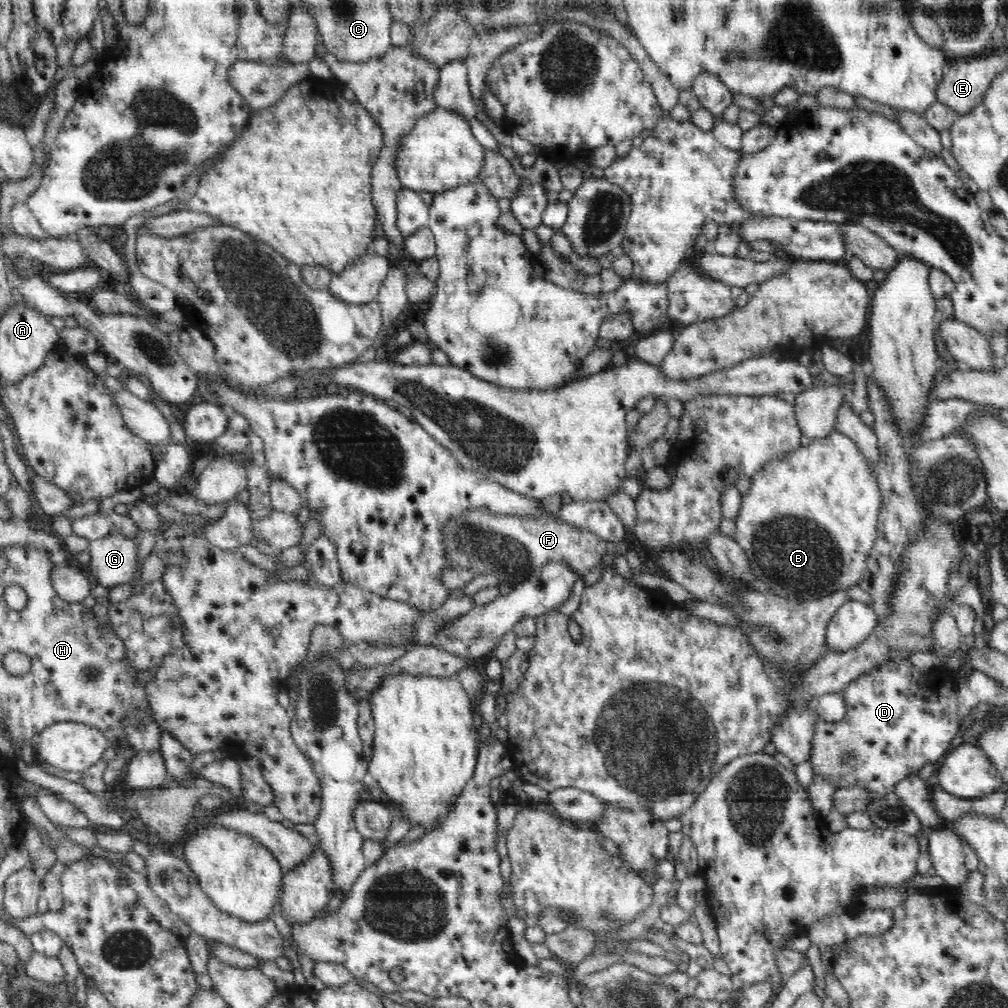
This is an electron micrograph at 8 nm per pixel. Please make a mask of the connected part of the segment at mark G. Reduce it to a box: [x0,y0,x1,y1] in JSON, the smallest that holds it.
[88,533,140,590]

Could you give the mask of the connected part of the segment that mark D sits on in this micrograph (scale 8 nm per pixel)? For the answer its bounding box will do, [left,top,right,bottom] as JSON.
[809,658,959,794]

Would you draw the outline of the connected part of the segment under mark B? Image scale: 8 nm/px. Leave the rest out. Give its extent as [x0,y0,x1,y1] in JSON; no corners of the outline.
[732,430,882,602]

